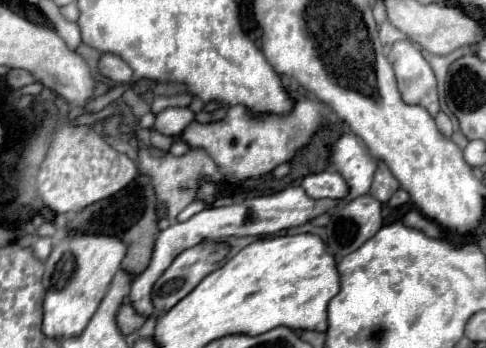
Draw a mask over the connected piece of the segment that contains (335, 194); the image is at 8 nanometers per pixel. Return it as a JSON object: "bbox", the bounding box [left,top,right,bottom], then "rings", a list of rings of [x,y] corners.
{"bbox":[301,168,349,202],"rings":[[[327,168],[321,174],[305,176],[301,186],[315,200],[331,198],[331,200],[337,200],[337,202],[345,202],[347,194],[349,194],[349,186],[347,186],[347,182],[343,180],[343,176],[339,172],[329,172],[329,170],[331,168]]]}

